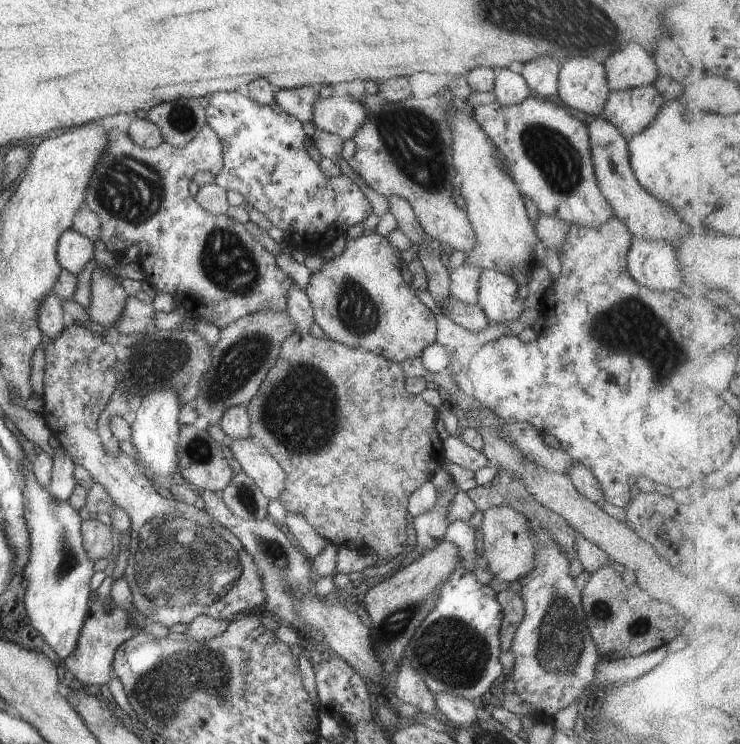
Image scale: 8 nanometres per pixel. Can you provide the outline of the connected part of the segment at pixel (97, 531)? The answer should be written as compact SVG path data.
M87 519L80 524L82 547L90 561L105 558L113 546L113 536L109 527L97 519Z

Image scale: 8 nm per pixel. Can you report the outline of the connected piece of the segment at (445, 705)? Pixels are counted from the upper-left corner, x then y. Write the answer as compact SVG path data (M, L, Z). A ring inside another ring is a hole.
M437 693L434 695L434 701L438 711L452 728L468 727L481 718L481 712L466 698Z

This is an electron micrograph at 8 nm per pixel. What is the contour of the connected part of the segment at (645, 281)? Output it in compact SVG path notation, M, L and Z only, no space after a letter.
M633 237L626 252L626 267L640 287L684 290L677 257L669 243Z

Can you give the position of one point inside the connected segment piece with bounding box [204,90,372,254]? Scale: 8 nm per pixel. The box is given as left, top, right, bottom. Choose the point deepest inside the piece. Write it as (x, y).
(263, 157)

